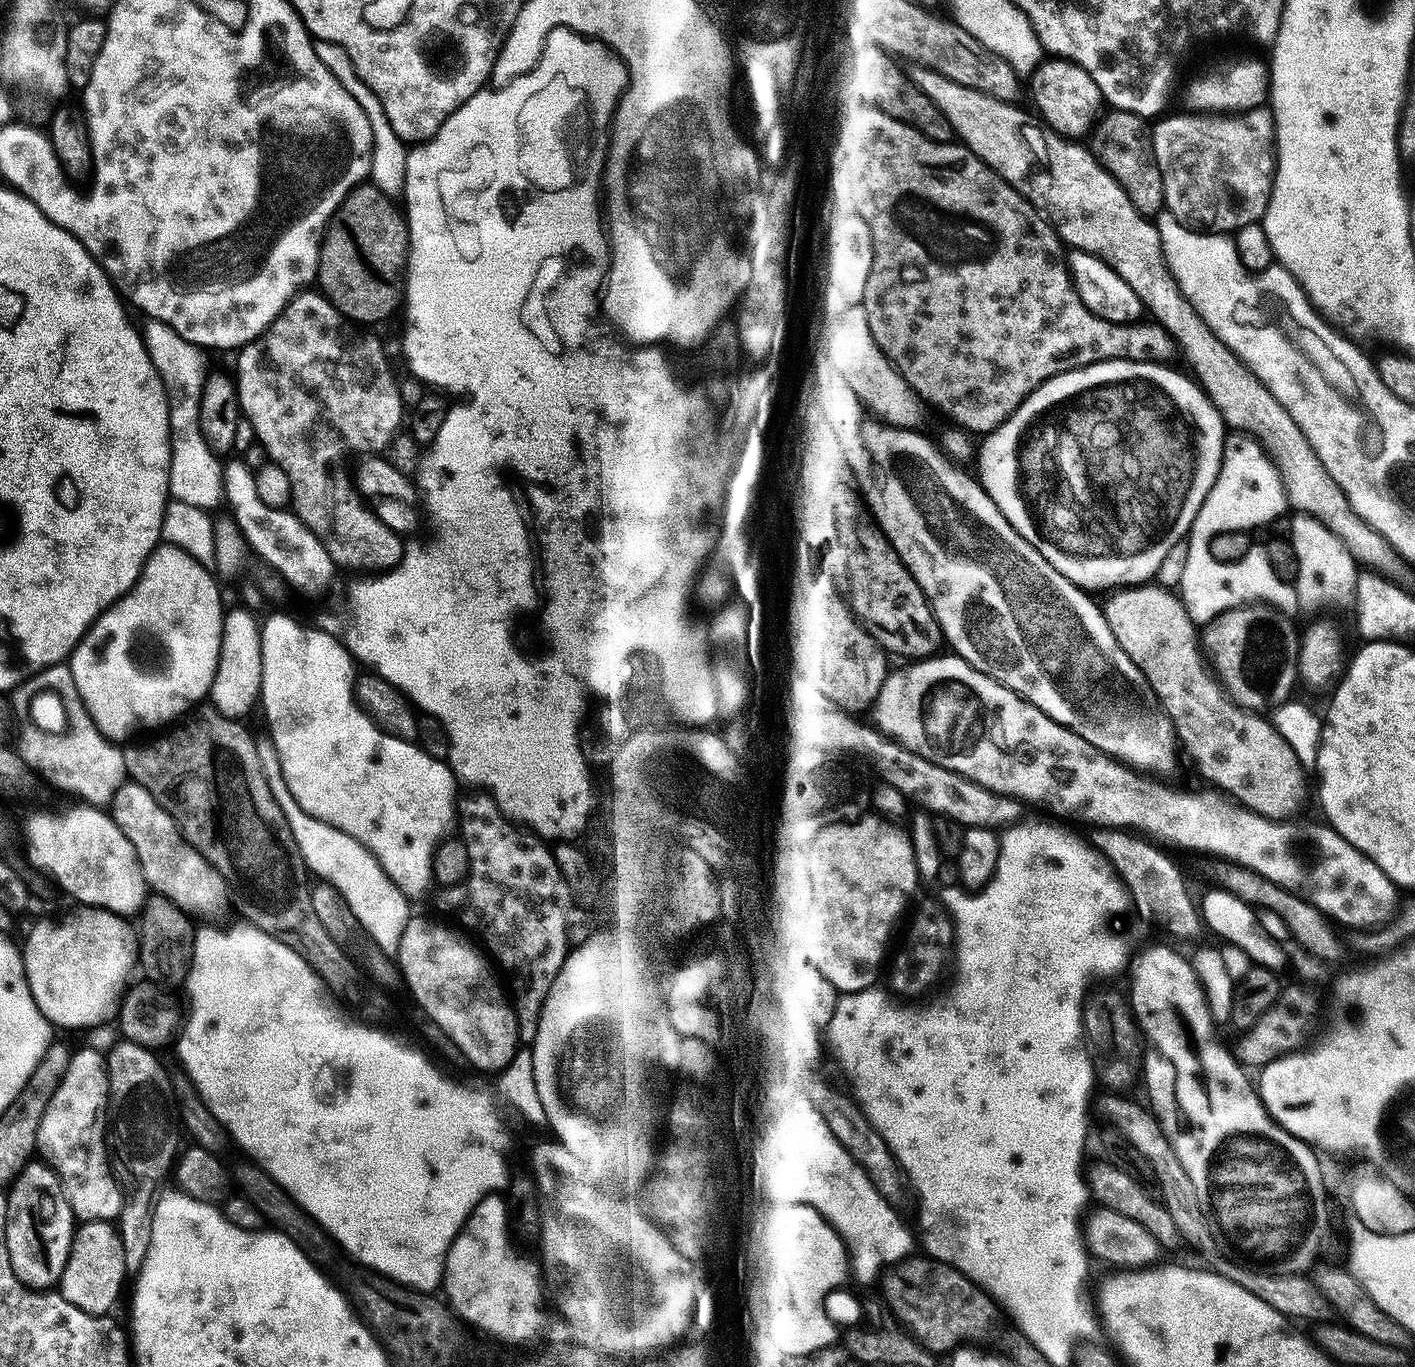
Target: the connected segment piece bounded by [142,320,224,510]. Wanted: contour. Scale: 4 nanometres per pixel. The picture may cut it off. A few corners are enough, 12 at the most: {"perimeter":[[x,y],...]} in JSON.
{"perimeter":[[160,320],[142,328],[168,395],[168,495],[213,510],[221,457],[198,418],[205,353]]}

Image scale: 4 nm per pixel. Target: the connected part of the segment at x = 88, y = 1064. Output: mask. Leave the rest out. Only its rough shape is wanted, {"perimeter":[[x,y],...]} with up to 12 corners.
{"perimeter":[[71,1053],[36,1152],[77,1221],[115,1221],[106,1056]]}

